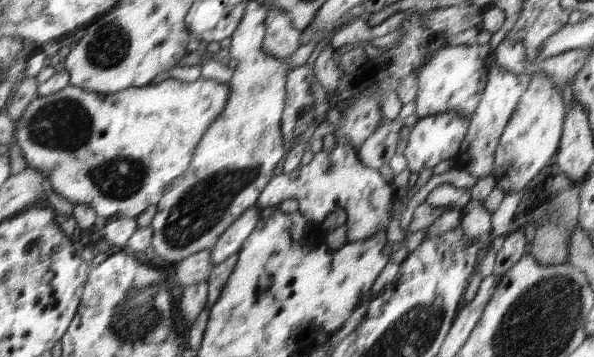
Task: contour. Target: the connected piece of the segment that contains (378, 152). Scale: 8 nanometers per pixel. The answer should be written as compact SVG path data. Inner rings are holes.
M391 120L375 130L374 134L357 148L358 159L367 167L379 169L389 164L397 148L399 130L403 121Z

